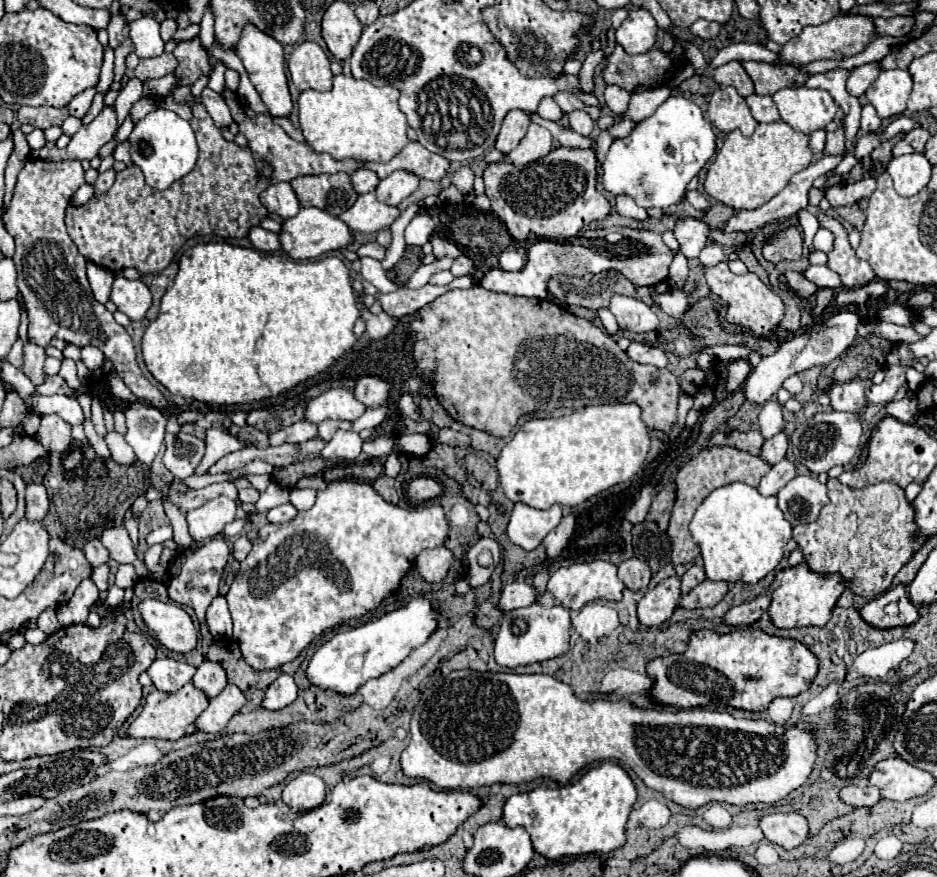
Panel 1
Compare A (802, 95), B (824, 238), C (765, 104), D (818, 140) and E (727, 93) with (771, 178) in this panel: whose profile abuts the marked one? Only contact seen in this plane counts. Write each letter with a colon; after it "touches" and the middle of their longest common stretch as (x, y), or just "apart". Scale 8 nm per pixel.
A: touches (793, 128)
B: apart
C: touches (769, 123)
D: touches (810, 147)
E: touches (742, 133)

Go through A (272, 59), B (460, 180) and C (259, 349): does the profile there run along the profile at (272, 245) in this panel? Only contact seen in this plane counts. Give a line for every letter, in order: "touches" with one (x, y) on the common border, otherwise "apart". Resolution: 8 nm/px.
A: apart
B: apart
C: touches (264, 251)

